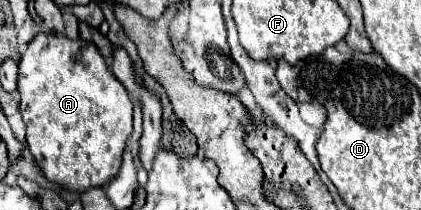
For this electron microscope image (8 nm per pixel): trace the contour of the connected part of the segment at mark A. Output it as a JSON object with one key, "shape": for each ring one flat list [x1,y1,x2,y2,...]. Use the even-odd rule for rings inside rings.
{"shape":[[37,35,21,55,17,89,21,97,21,115,27,125,29,151,49,181,67,191,85,193,105,185,119,173,123,151,133,131,133,103,93,43,83,39,73,41,65,35]]}

